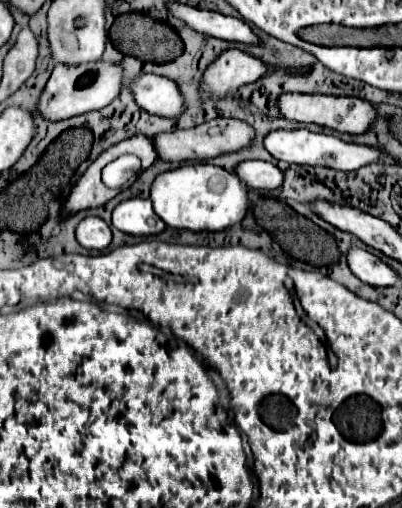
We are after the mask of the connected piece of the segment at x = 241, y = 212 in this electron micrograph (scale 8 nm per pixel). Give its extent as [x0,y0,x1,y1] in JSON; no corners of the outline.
[151,165,249,231]

